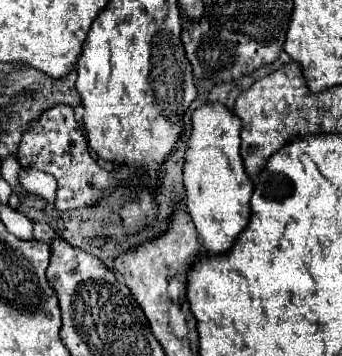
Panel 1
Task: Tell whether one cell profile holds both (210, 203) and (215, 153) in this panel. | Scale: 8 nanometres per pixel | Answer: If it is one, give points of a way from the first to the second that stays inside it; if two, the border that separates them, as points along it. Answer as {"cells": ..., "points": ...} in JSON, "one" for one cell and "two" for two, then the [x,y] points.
{"cells":"one","points":[[216,179]]}

